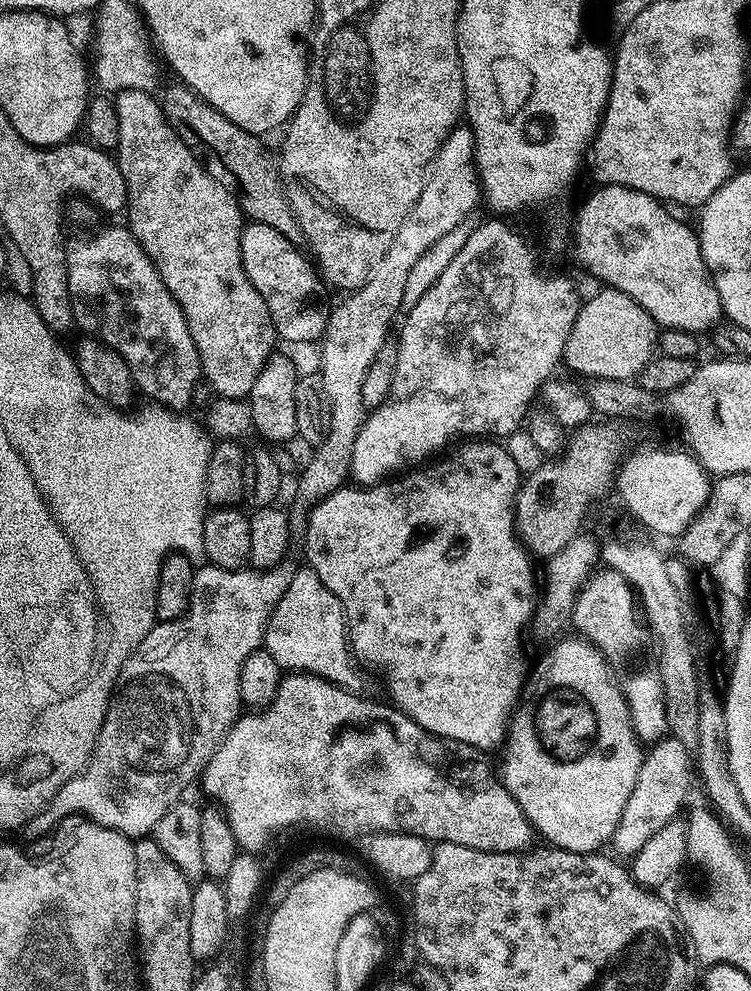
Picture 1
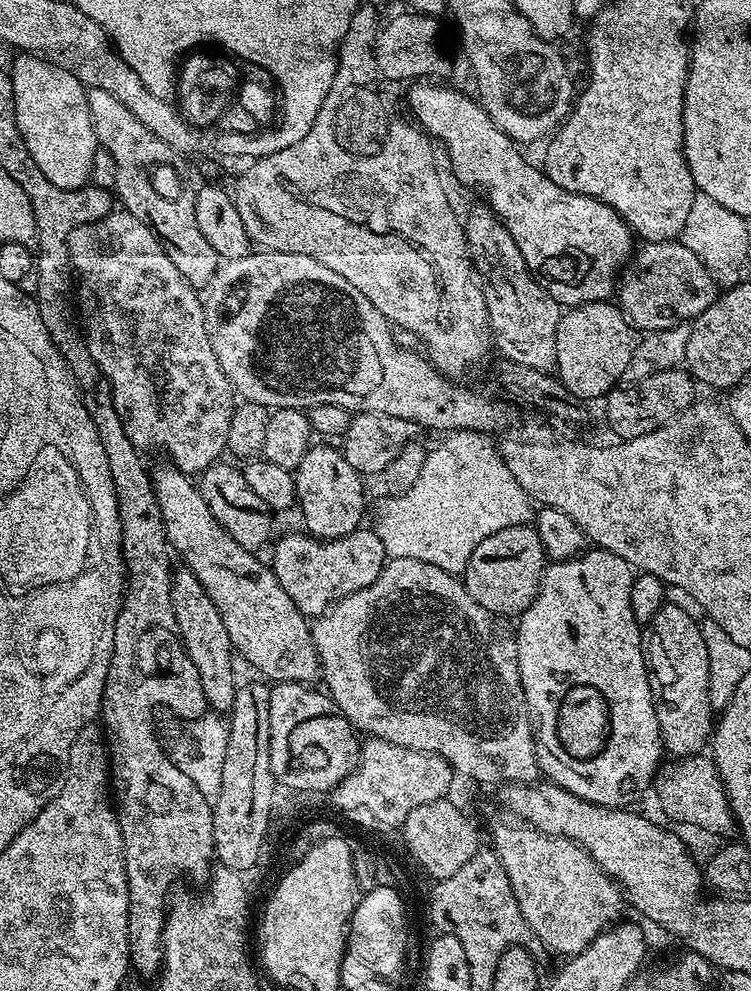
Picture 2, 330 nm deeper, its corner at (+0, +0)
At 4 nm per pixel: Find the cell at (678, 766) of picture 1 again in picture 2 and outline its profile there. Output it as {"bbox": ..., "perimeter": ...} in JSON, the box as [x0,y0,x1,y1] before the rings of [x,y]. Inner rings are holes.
{"bbox":[642,602,714,757],"perimeter":[[[672,602],[665,603],[658,614],[646,626],[642,636],[644,661],[648,667],[648,681],[652,691],[652,701],[658,714],[660,743],[669,757],[695,756],[709,747],[714,735],[714,711],[710,702],[710,662],[707,660],[706,644],[698,620],[684,608]]]}

